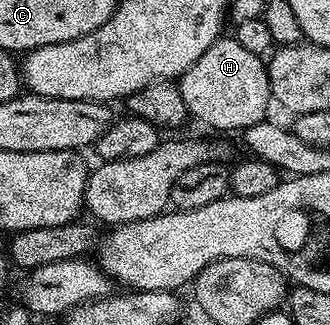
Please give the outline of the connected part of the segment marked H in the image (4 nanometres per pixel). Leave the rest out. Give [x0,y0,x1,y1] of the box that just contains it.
[177,37,273,133]

